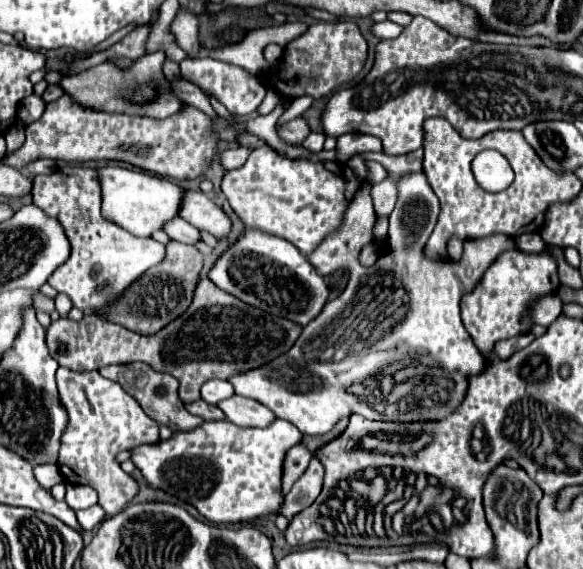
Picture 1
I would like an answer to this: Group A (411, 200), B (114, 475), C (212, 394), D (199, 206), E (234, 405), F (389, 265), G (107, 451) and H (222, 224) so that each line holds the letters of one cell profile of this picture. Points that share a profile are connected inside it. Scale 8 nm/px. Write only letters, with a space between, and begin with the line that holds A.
A F
B G
C
D H
E

